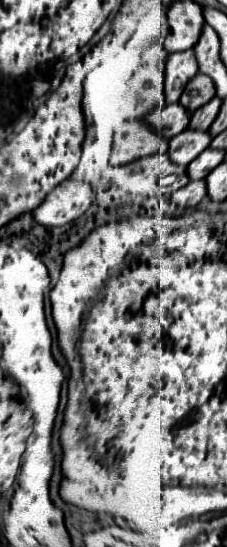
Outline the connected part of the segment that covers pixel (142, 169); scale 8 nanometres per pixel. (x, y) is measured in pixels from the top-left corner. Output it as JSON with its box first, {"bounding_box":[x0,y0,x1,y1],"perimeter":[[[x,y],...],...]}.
{"bounding_box":[116,153,186,197],"perimeter":[[[156,153],[150,157],[136,159],[128,165],[116,167],[118,169],[118,187],[138,195],[158,197],[160,187],[158,181],[166,175],[184,175],[186,167],[180,167],[170,161],[166,153]]]}

